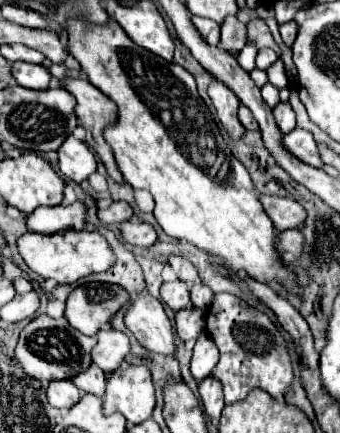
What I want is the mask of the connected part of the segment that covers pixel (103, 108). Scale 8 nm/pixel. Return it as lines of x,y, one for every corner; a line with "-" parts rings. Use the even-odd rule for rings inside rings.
67,78
67,90
77,98
77,106
75,106
75,114
79,118
79,124
87,130
87,144
99,154
99,158
103,160
109,176
115,182
123,182
123,176
117,168
115,156
111,154
111,146
107,146
105,138
103,138
103,130
109,124
115,124
117,120
117,106
111,98
107,98
101,90
97,90
91,82
87,80
73,80

